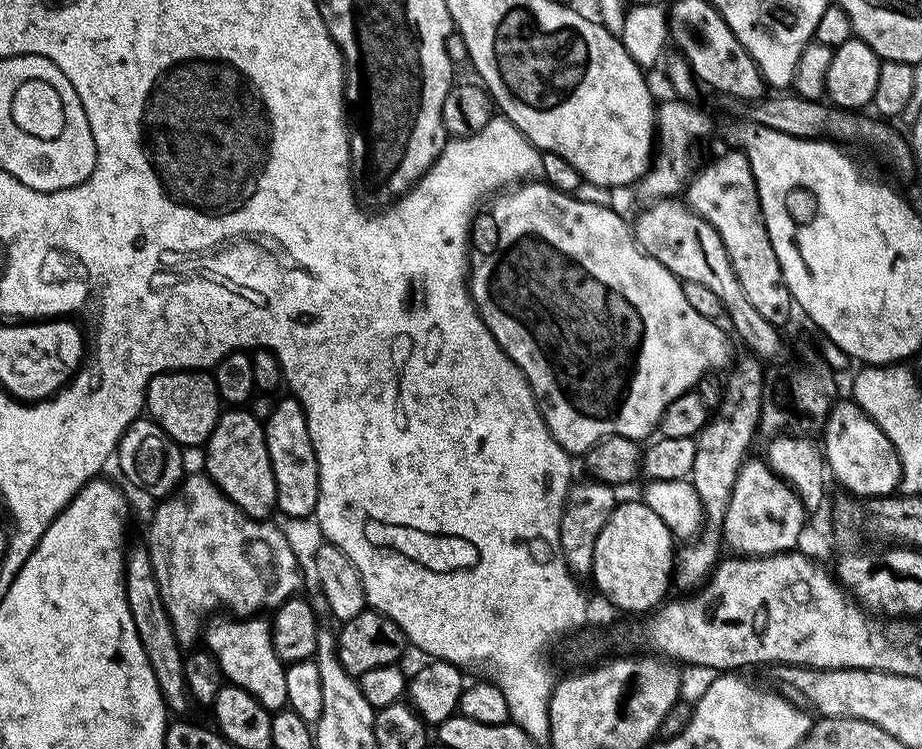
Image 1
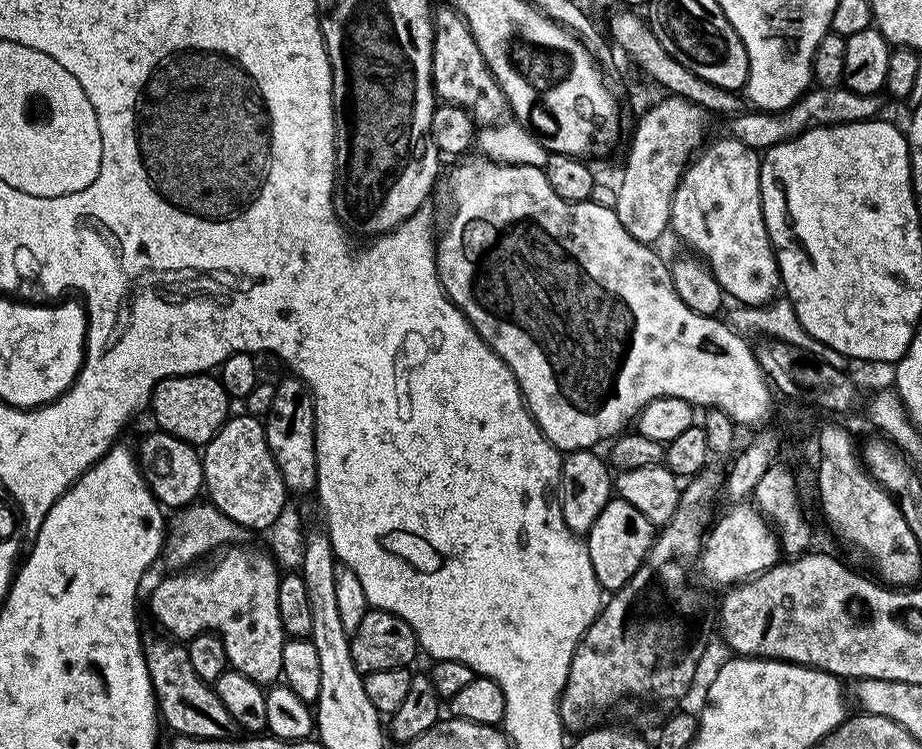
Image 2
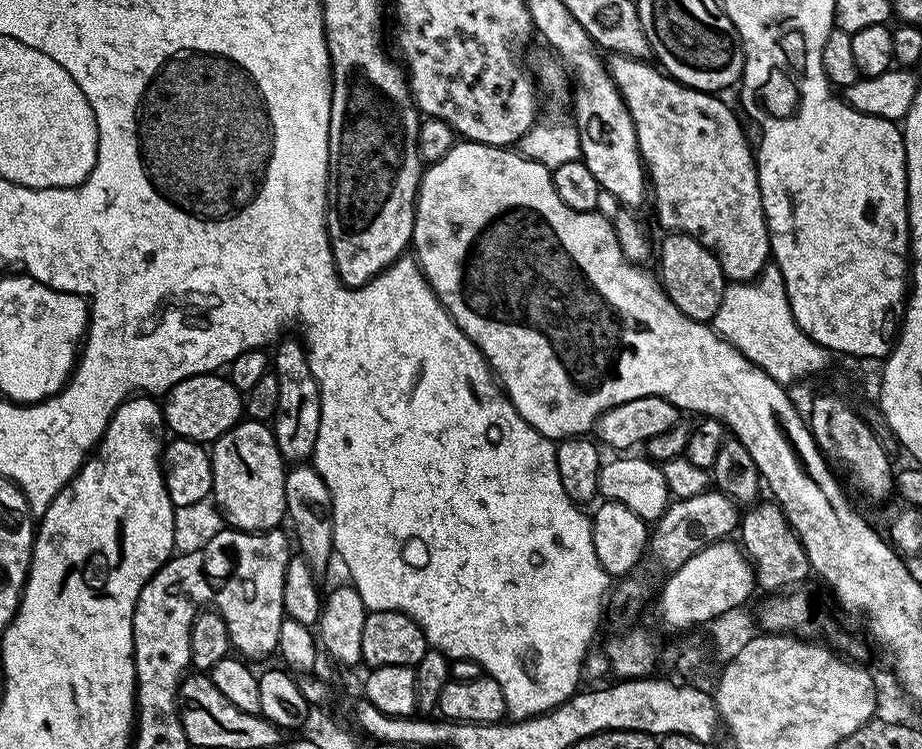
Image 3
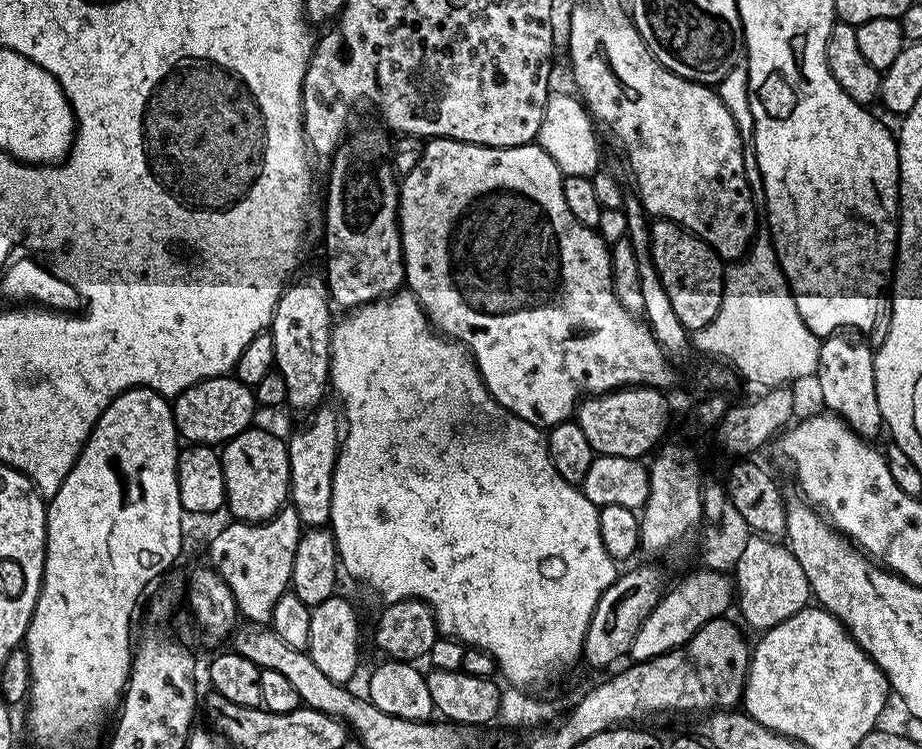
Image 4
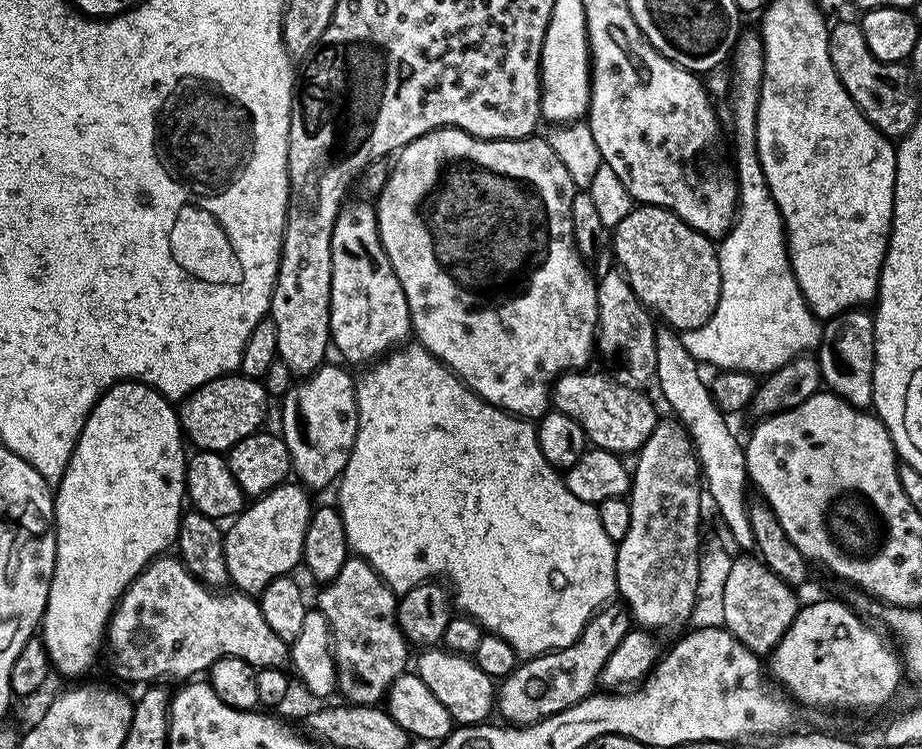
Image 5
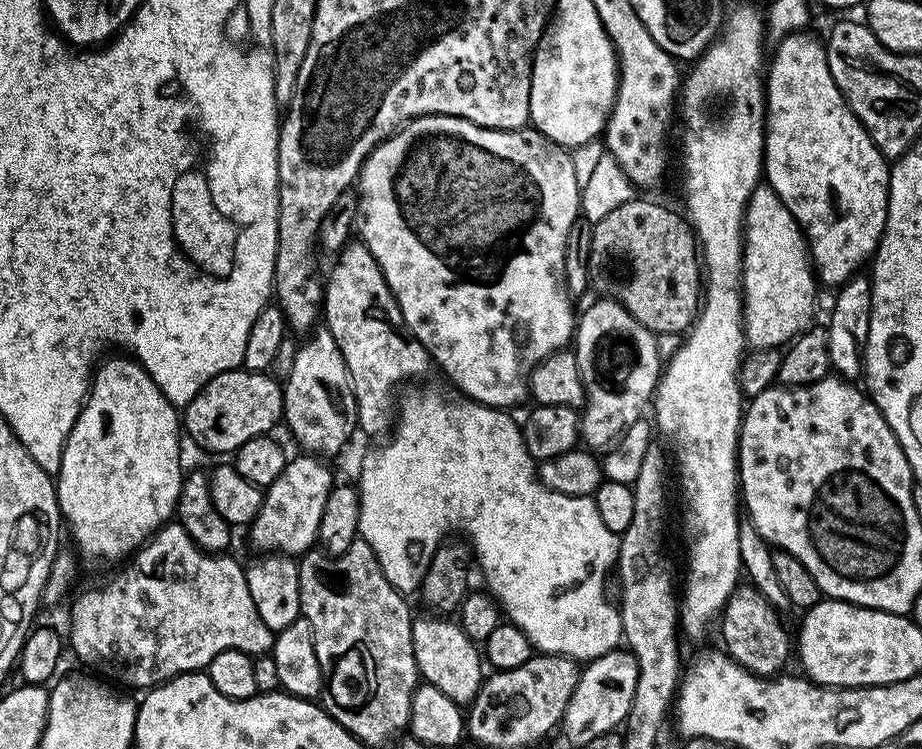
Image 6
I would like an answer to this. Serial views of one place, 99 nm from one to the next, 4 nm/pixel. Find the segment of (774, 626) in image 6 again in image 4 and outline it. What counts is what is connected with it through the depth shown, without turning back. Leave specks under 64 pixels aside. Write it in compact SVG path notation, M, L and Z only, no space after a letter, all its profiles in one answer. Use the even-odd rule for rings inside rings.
M752 534L734 569L734 604L737 609L740 607L741 618L750 627L757 628L757 633L763 634L778 626L778 622L786 622L786 618L809 607L812 599L806 573L787 543Z

